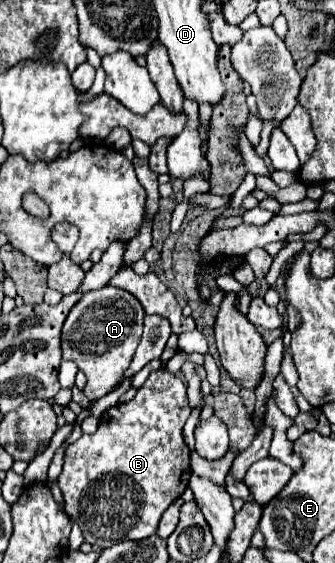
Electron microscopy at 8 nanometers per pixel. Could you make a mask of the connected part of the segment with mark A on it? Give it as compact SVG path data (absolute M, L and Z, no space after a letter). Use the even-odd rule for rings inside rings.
M112 285L86 293L68 313L62 329L62 355L84 371L86 385L82 393L90 401L104 397L122 379L142 337L142 317L144 309L138 299Z

